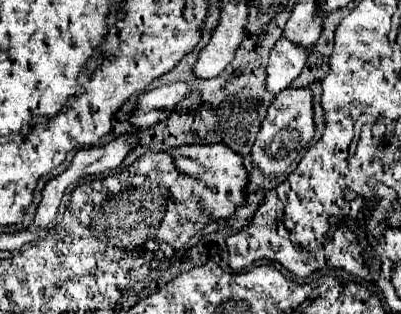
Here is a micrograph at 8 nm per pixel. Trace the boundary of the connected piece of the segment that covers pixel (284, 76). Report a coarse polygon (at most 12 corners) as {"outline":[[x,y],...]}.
{"outline":[[281,37],[269,57],[267,89],[277,95],[303,71],[307,47]]}

